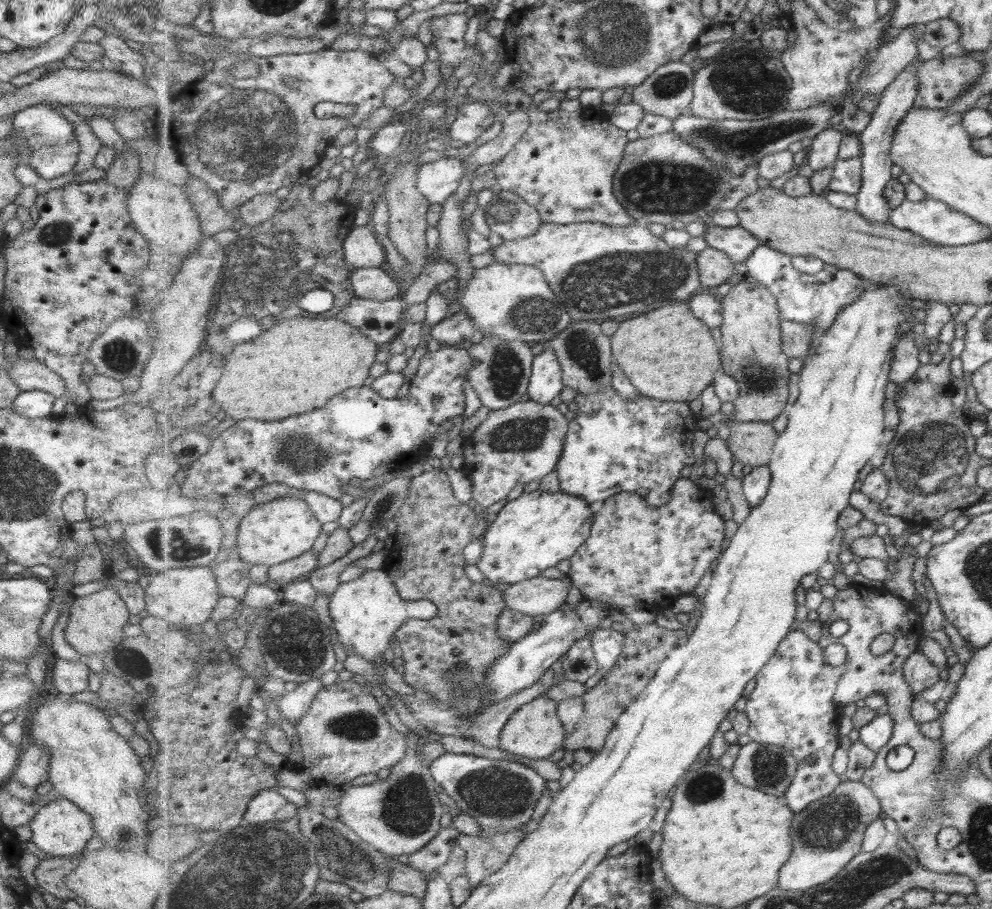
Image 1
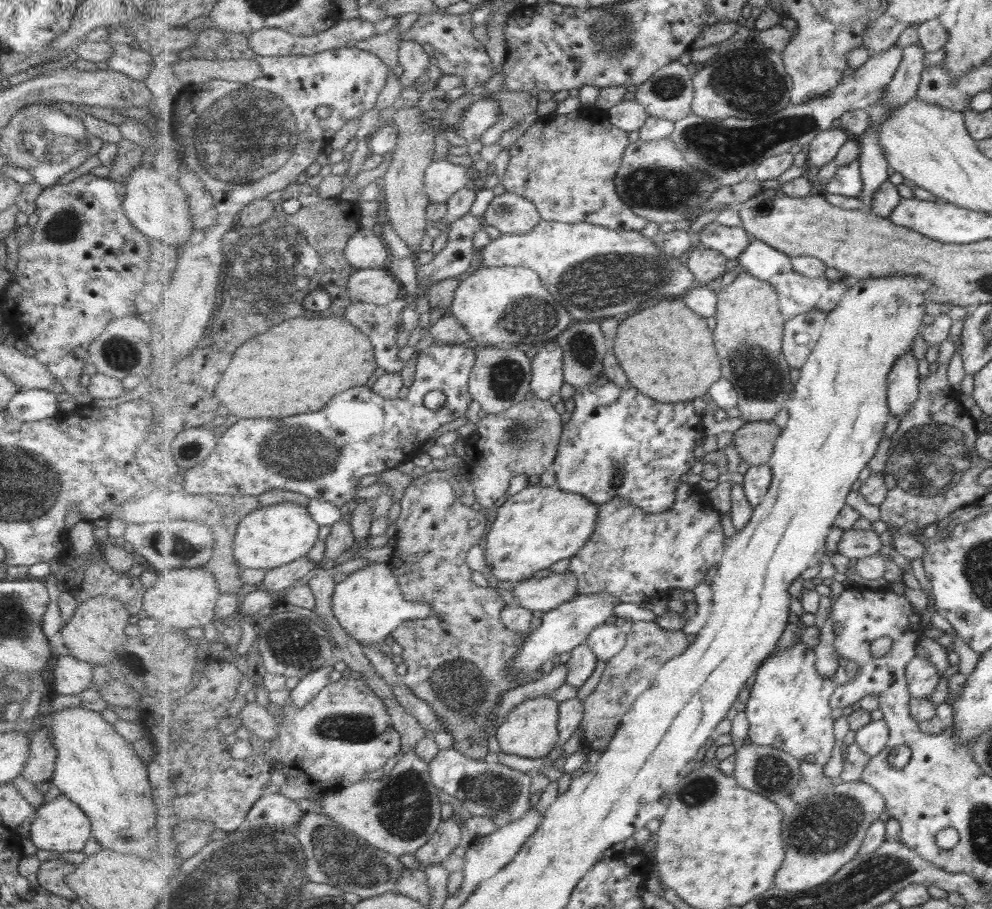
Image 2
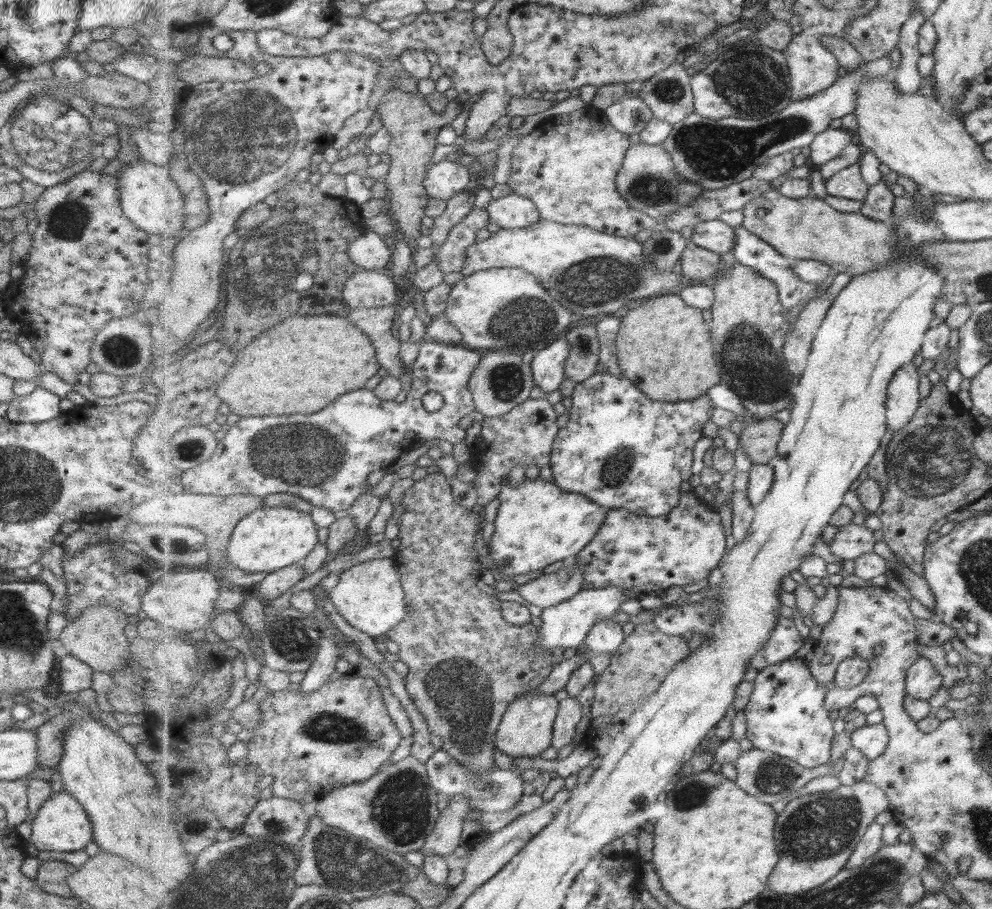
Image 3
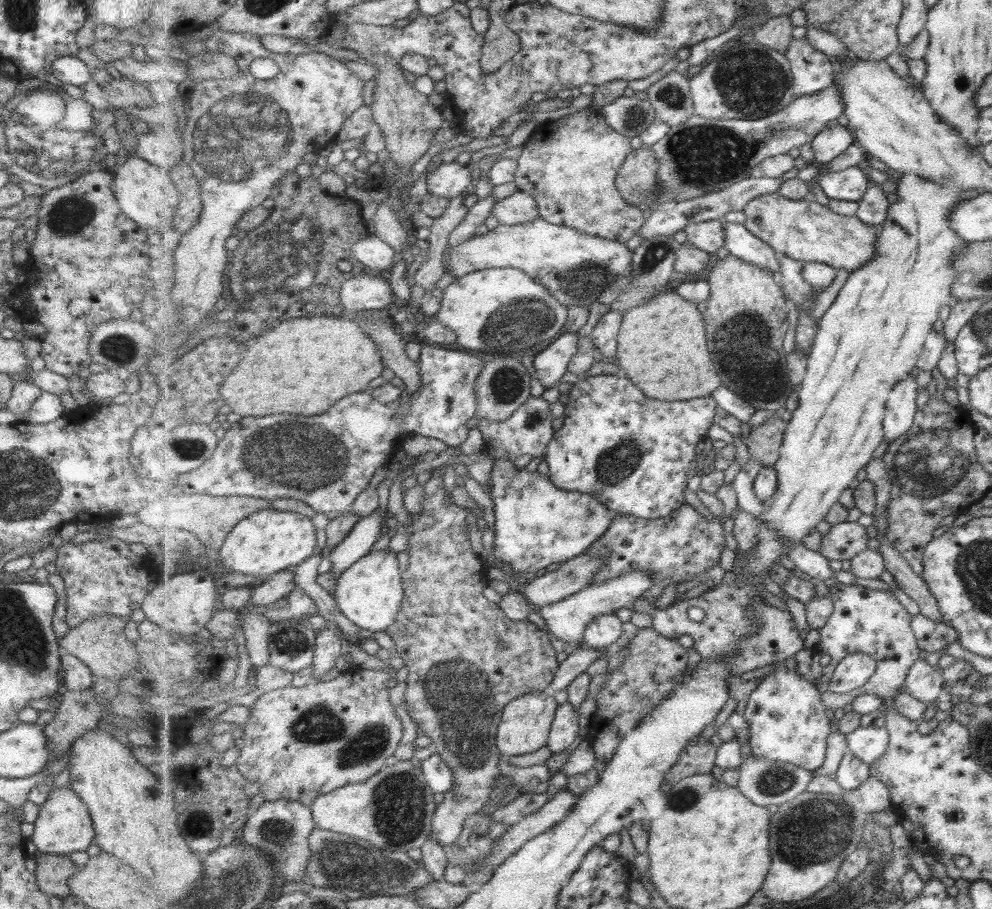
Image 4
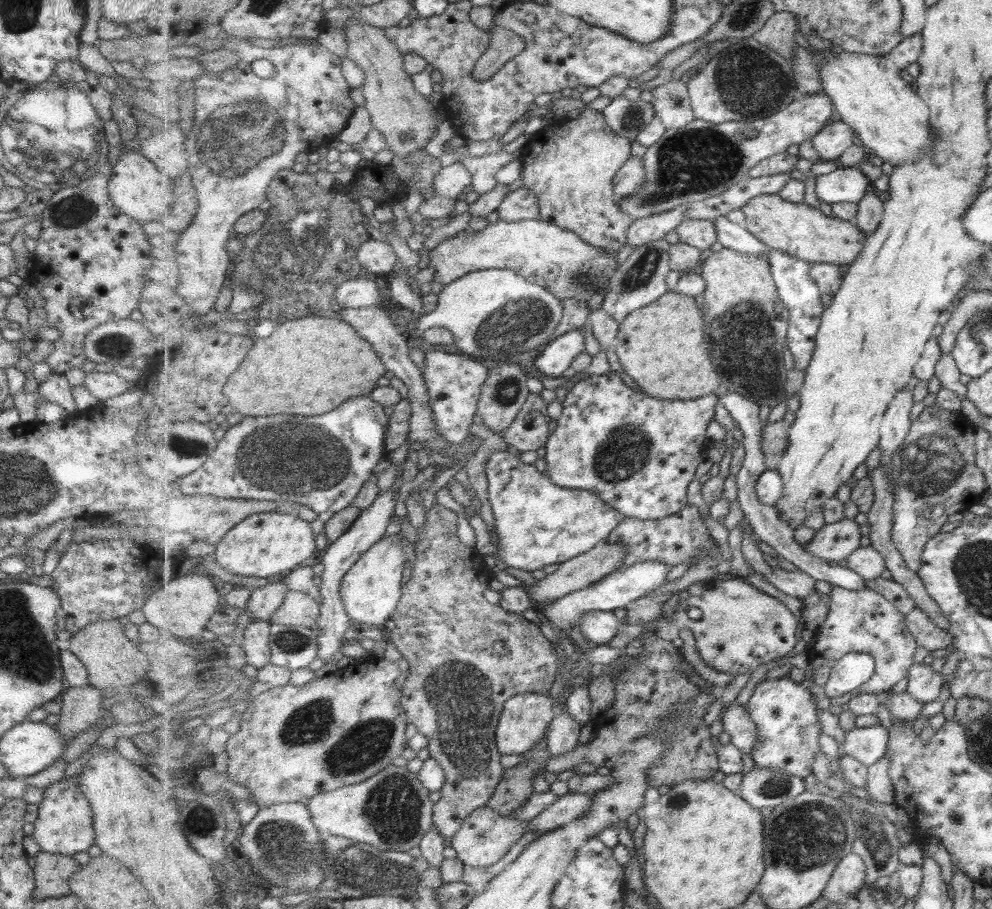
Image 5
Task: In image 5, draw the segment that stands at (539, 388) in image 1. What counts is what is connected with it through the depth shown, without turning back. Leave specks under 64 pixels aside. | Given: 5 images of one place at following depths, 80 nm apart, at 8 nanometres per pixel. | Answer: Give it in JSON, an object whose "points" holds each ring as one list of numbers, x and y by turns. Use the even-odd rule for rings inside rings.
{"points":[[581,329,566,332,549,342,533,364,545,375,559,378,583,351,585,336]]}

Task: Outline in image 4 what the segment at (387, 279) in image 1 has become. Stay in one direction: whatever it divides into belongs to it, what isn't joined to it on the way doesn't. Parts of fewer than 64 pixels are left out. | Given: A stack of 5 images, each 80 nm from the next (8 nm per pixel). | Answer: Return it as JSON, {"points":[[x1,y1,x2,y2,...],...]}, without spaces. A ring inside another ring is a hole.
{"points":[[362,273,343,283,342,301,347,316,353,312,385,309,393,302,393,295,387,274,377,276]]}

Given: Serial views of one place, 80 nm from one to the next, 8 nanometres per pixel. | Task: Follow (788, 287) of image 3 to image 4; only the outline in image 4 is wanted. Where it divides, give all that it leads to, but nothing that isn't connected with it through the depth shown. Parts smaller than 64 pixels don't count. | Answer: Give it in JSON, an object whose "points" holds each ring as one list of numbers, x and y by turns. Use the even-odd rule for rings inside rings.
{"points":[[724,221,725,246,729,253,749,264,766,268,774,276,781,274,780,254,767,241,755,236,744,224]]}

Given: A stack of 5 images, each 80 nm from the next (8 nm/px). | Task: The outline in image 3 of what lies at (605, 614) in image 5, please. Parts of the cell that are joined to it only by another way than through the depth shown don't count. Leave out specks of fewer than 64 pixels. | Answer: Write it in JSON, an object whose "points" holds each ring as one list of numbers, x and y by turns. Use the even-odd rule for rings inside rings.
{"points":[[614,617,600,619,586,636,584,648,592,654,611,654,617,652,625,642,622,624]]}

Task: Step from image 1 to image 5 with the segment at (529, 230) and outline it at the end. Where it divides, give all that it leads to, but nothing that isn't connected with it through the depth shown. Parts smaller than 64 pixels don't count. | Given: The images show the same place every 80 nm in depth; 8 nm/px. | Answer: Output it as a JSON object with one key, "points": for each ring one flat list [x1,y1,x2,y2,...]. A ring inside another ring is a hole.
{"points":[[525,186,511,191,496,211,500,219,507,222,537,220,540,218,538,196]]}

